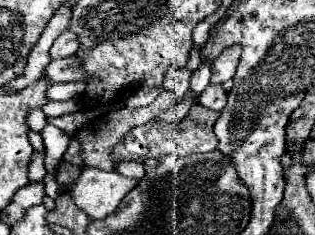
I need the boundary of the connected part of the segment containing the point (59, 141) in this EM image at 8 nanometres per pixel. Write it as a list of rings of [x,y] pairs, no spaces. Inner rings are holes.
[[[46,125],[44,131],[42,131],[42,139],[44,139],[44,145],[46,145],[46,155],[44,155],[46,171],[56,173],[56,167],[58,167],[62,155],[66,153],[68,143],[70,143],[70,135],[66,135],[64,131],[60,131],[54,125]]]

